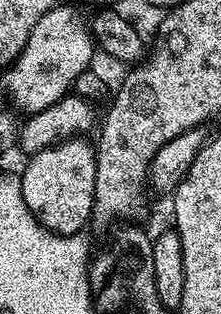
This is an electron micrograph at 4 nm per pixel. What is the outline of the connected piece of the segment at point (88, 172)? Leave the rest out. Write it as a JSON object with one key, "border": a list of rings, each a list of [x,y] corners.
{"border":[[[75,135],[67,140],[60,140],[50,148],[42,149],[29,158],[26,170],[20,173],[24,203],[28,203],[28,211],[45,229],[54,233],[63,233],[69,237],[81,234],[82,228],[95,216],[94,192],[96,191],[96,149],[93,144],[81,141],[81,136]]]}

